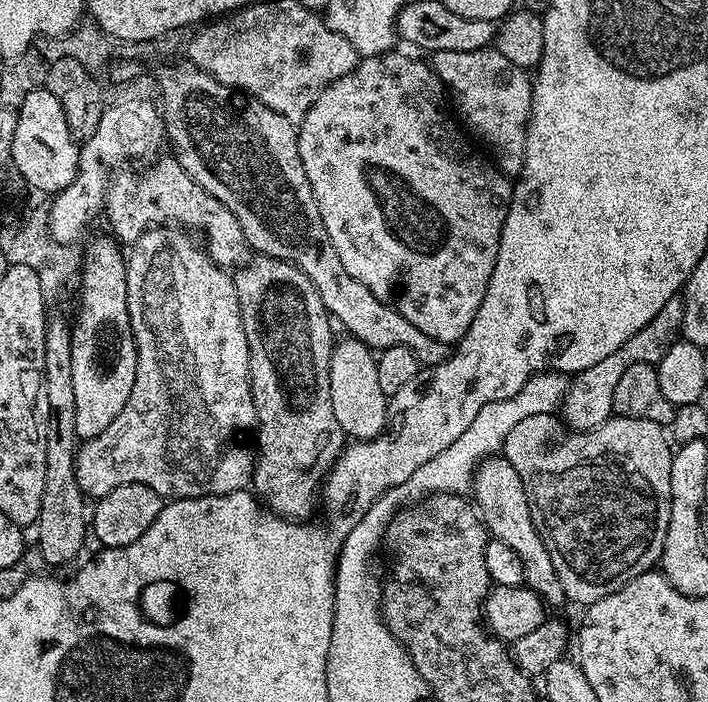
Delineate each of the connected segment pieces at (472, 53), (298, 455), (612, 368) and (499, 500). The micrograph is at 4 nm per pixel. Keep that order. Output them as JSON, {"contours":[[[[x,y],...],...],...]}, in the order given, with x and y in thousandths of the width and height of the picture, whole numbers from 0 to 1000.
{"contours":[[[[699,66],[675,71],[624,71],[612,74],[607,80],[610,98],[626,117],[631,135],[644,147],[643,164],[653,172],[654,181],[662,189],[674,194],[671,198],[679,207],[685,205],[695,218],[694,226],[702,239],[719,254],[733,252],[743,231],[743,191],[746,189],[746,170],[751,161],[751,114],[739,97],[720,88],[719,83],[708,77]]],[[[363,363],[332,389],[331,397],[347,470],[350,537],[362,585],[353,695],[383,729],[429,744],[446,724],[458,679],[489,637],[486,614],[472,595],[472,578],[466,578],[472,462],[438,396],[408,370]]],[[[959,420],[946,425],[946,430],[941,430],[941,436],[929,442],[921,457],[907,470],[901,470],[901,476],[890,480],[873,499],[867,499],[867,504],[860,504],[859,509],[850,510],[850,516],[806,537],[802,560],[794,571],[794,588],[797,587],[797,598],[808,615],[832,615],[859,600],[866,591],[867,556],[871,554],[879,533],[897,517],[931,519],[944,494],[955,489],[962,477],[965,446],[965,426]]],[[[709,647],[688,650],[667,677],[664,701],[665,705],[672,705],[669,718],[675,725],[678,739],[684,742],[684,751],[689,754],[691,765],[703,772],[715,772],[715,778],[720,778],[720,783],[726,783],[732,795],[737,795],[743,836],[763,848],[770,862],[798,859],[799,850],[794,840],[794,829],[788,829],[788,812],[782,812],[782,799],[777,796],[777,789],[771,783],[771,772],[766,772],[754,749],[754,738],[749,732],[749,715],[743,709],[743,692],[737,692],[737,681],[732,681],[732,670],[726,670],[726,664],[720,664],[720,658]]]]}

